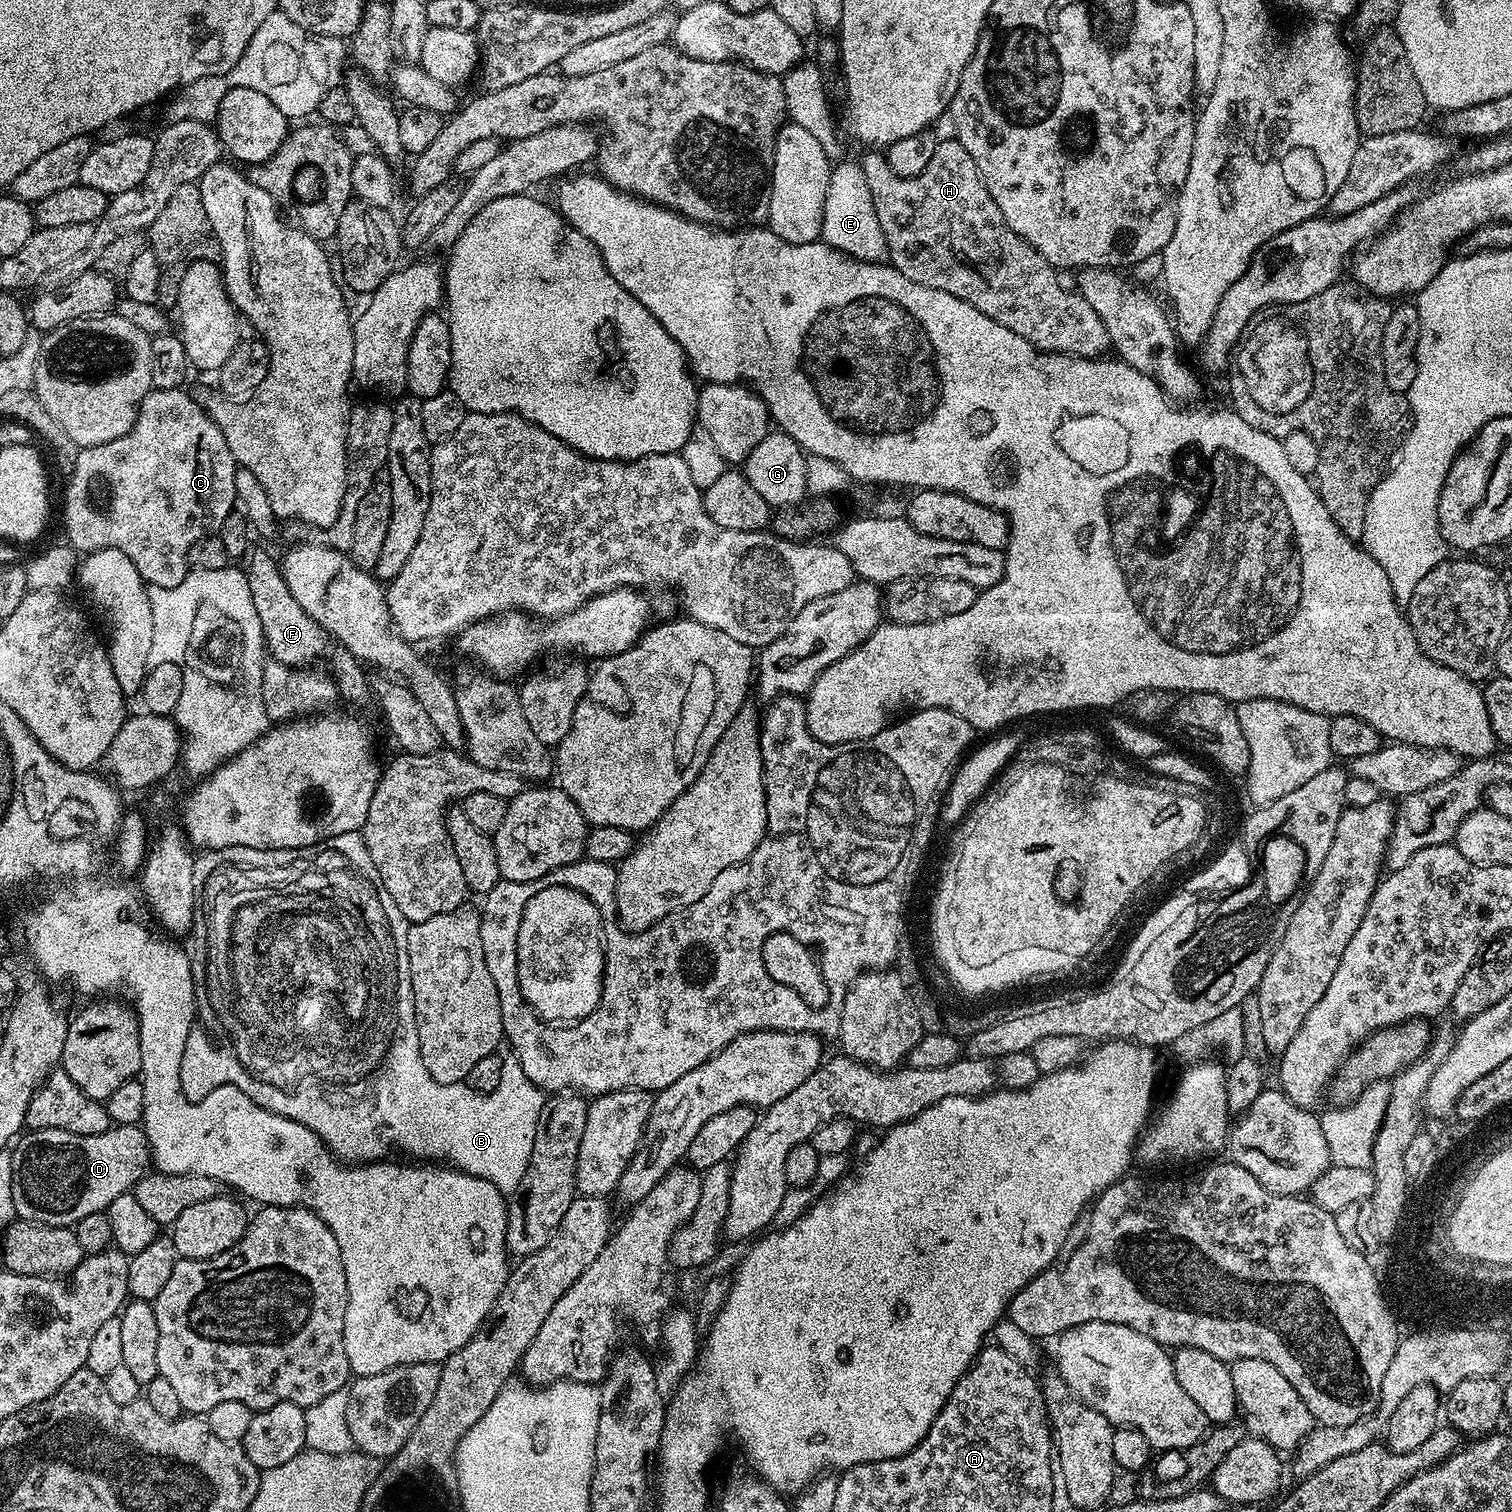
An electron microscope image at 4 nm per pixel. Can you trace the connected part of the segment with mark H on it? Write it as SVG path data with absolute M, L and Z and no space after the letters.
M959 140L939 141L934 147L934 154L930 157L926 170L922 170L922 174L917 176L894 174L887 155L876 150L865 152L868 153L865 154L864 160L862 159L864 177L870 186L870 198L874 198L874 214L878 214L878 222L881 224L882 234L886 238L887 259L893 268L906 274L906 278L910 278L910 282L918 282L918 286L930 286L934 290L942 290L946 294L954 294L954 298L962 298L962 302L970 302L970 306L974 306L974 310L982 310L982 314L986 314L986 318L994 318L994 322L998 322L998 326L1006 326L1006 330L1014 330L1014 334L1018 334L1018 338L1026 338L1026 342L1033 344L1040 352L1054 352L1058 356L1100 358L1107 353L1104 351L1112 348L1110 334L1106 330L1102 318L1098 318L1098 314L1094 314L1094 306L1090 306L1090 302L1086 302L1075 291L1067 292L1063 282L1056 277L1059 276L1057 269L1053 268L1050 262L1046 262L1046 258L1042 258L1042 254L1038 254L1038 250L1034 250L1034 246L1030 246L1030 242L1026 242L1017 232L1010 230L1006 218L1002 218L1002 210L998 210L998 202L994 202L994 198L990 198L990 190L986 190L986 186L982 182L982 178L978 174L978 166L974 166L974 158L970 158L970 154L966 154L966 146L962 146Z

